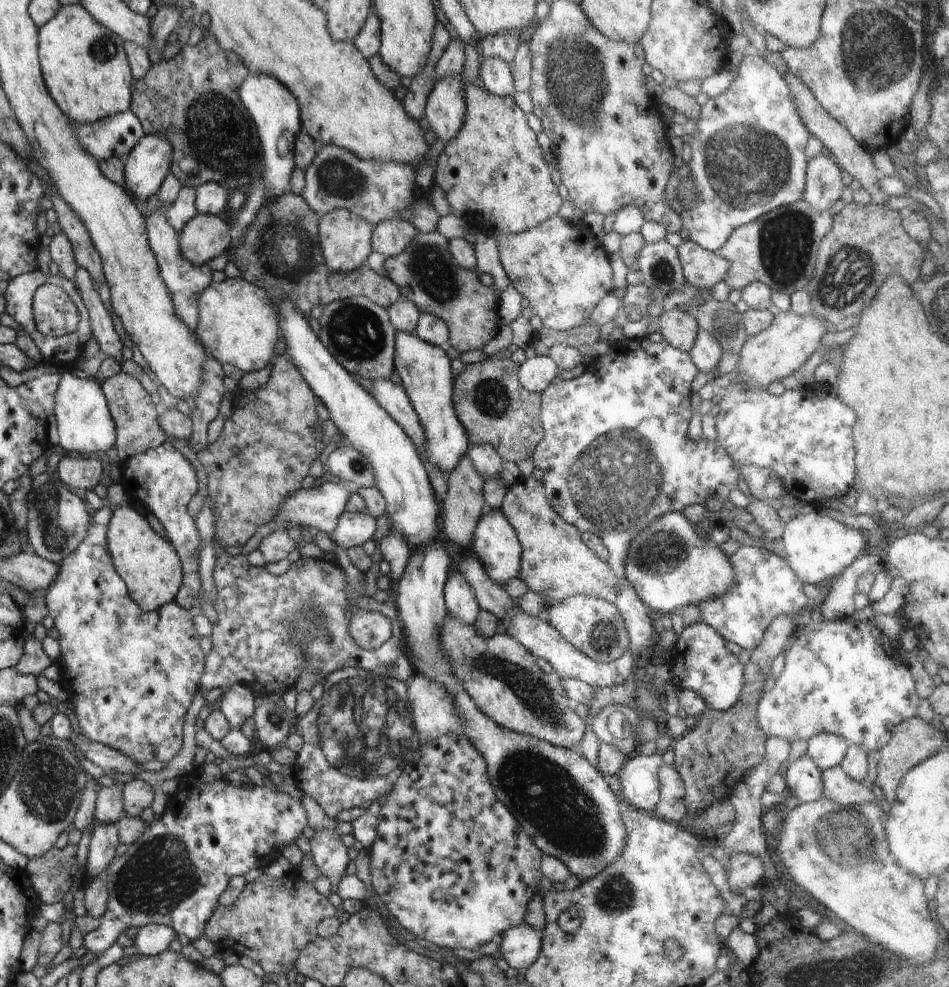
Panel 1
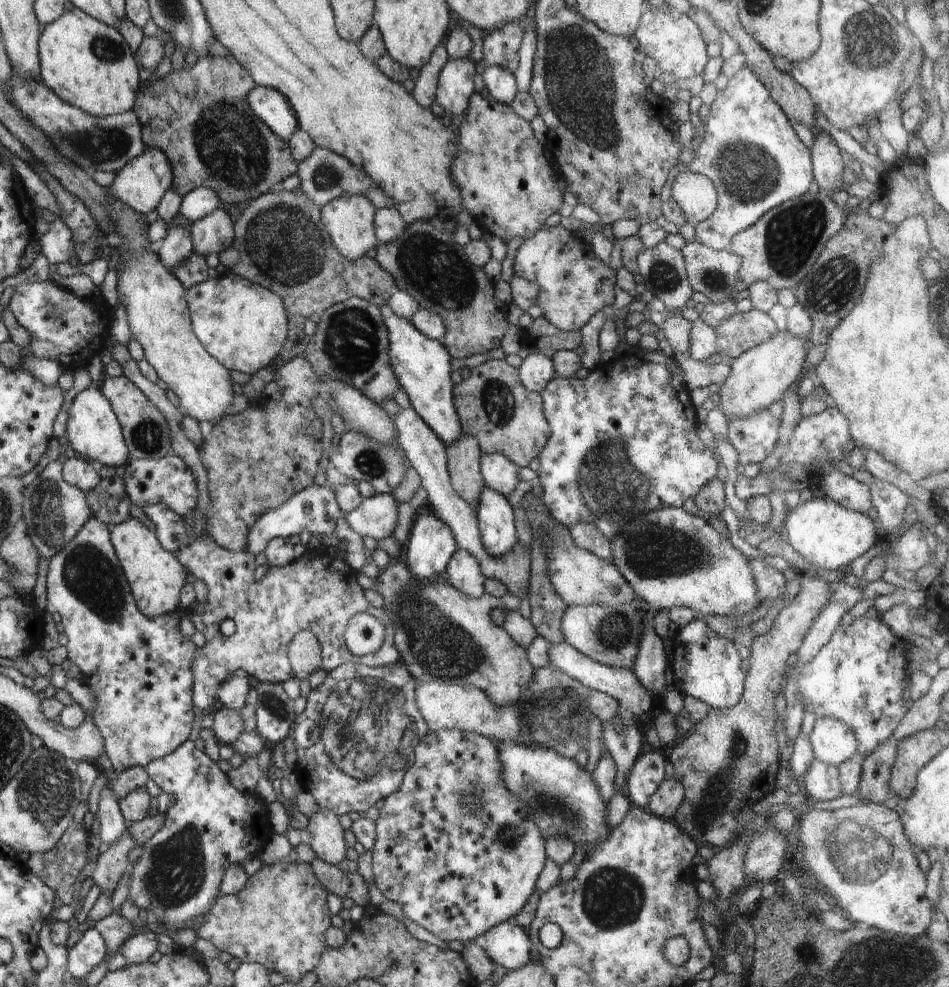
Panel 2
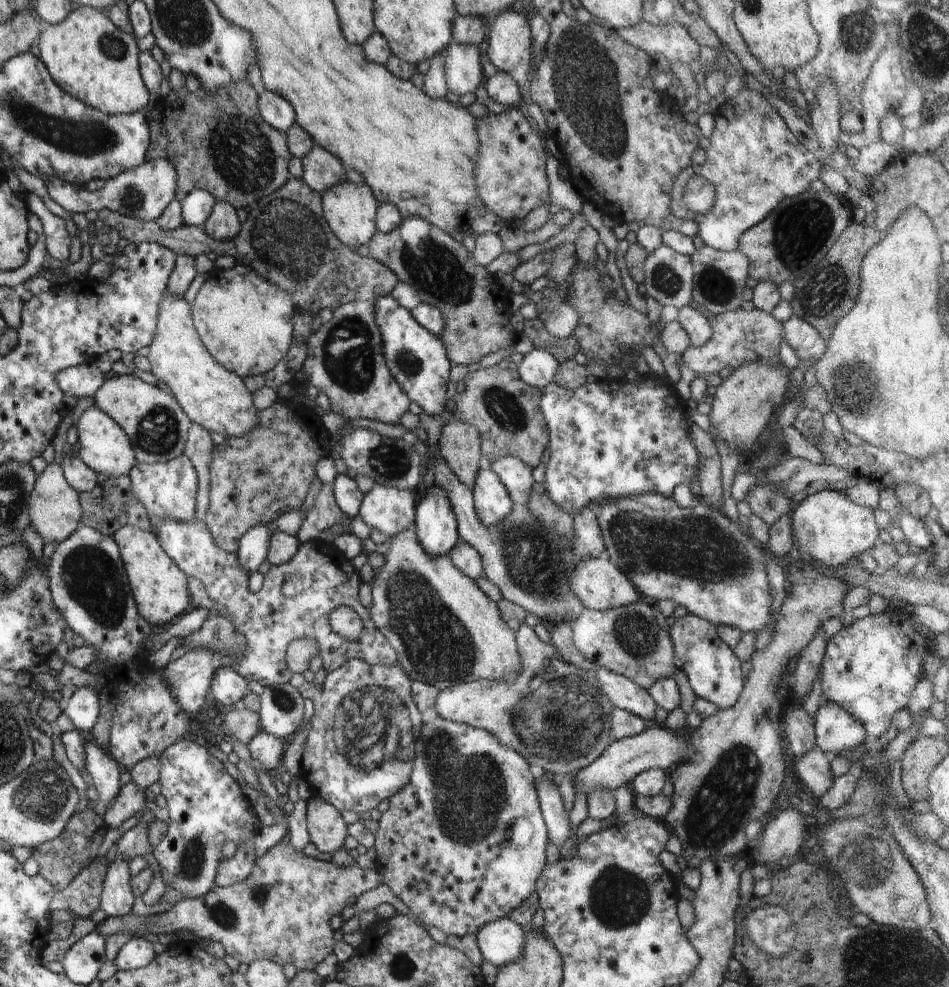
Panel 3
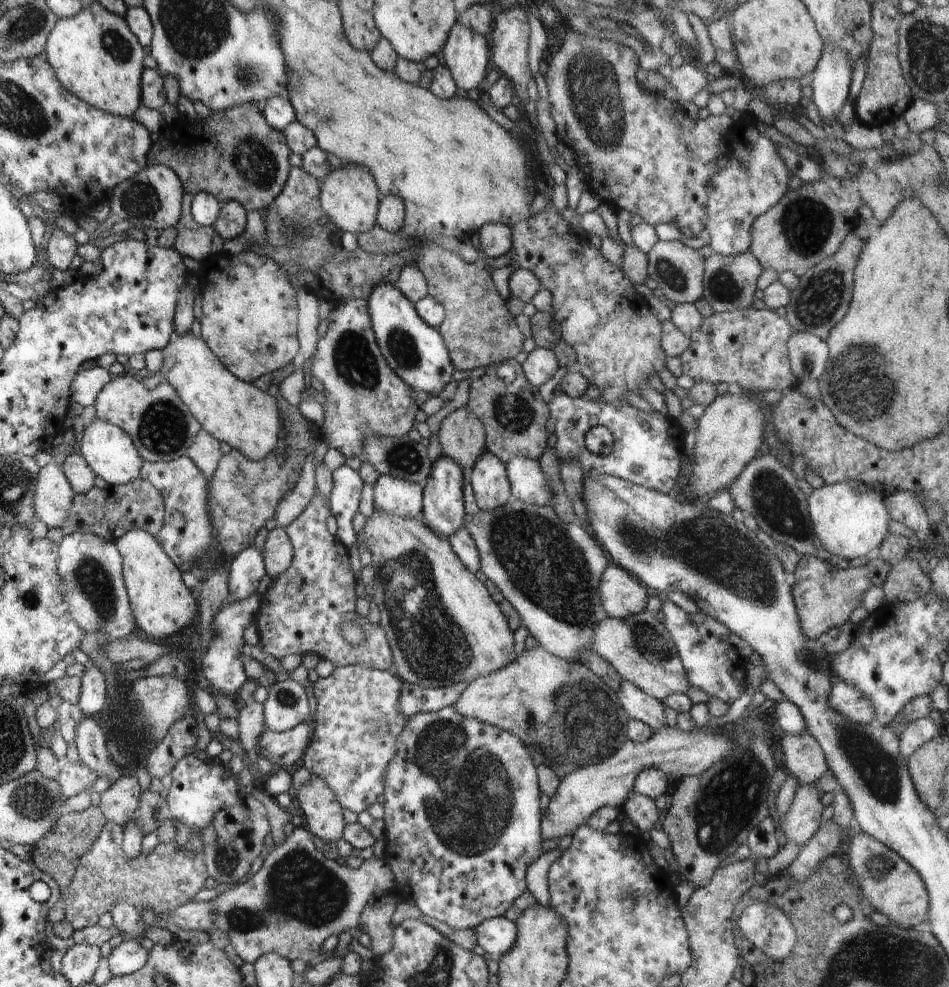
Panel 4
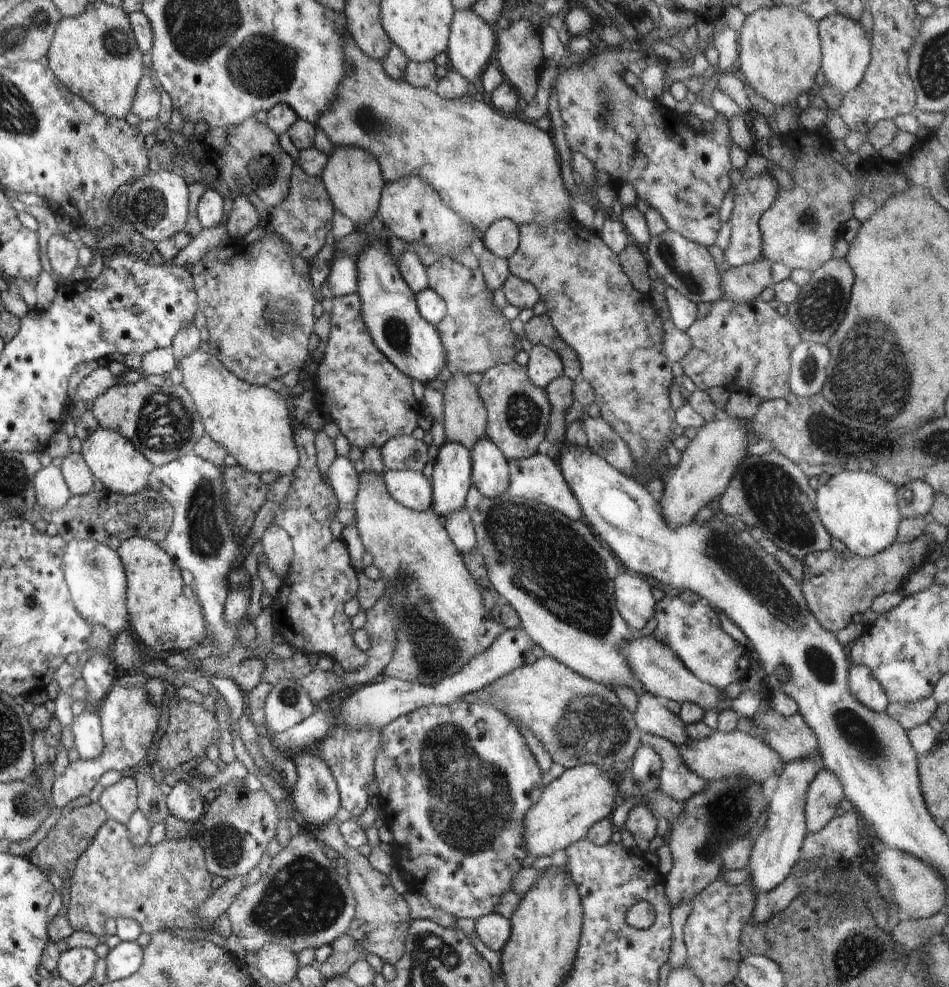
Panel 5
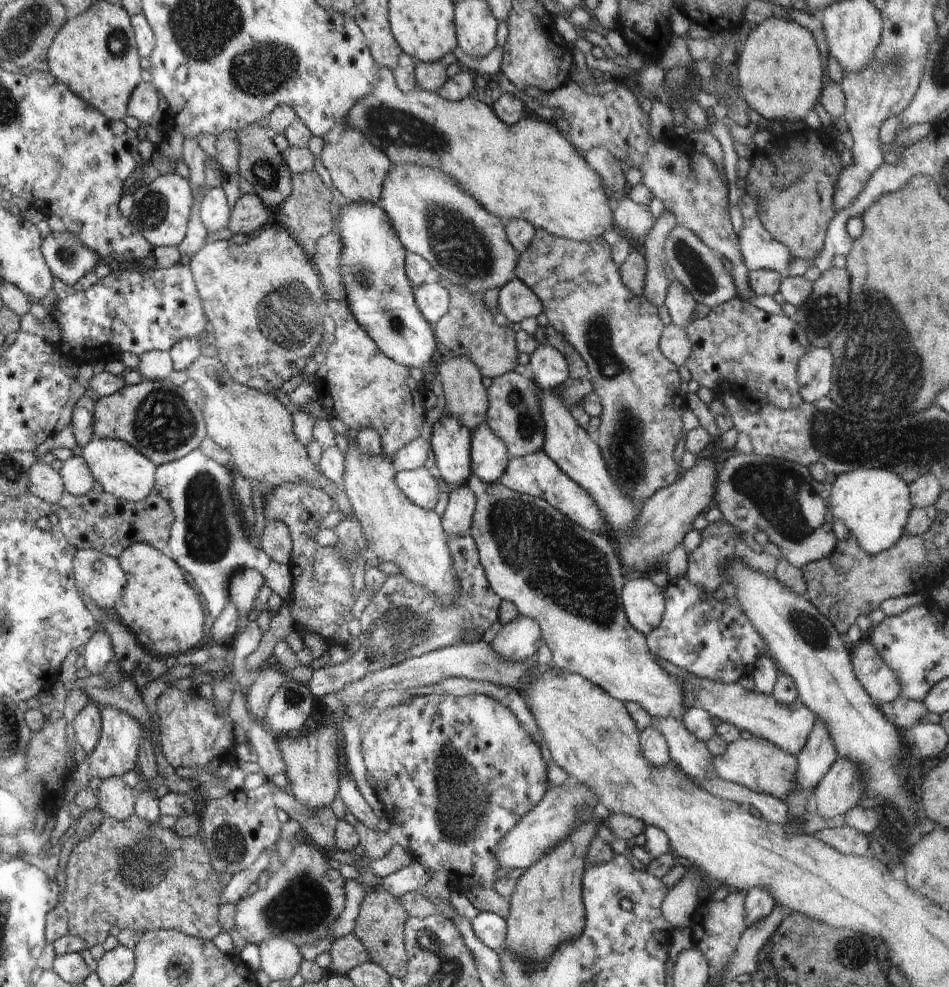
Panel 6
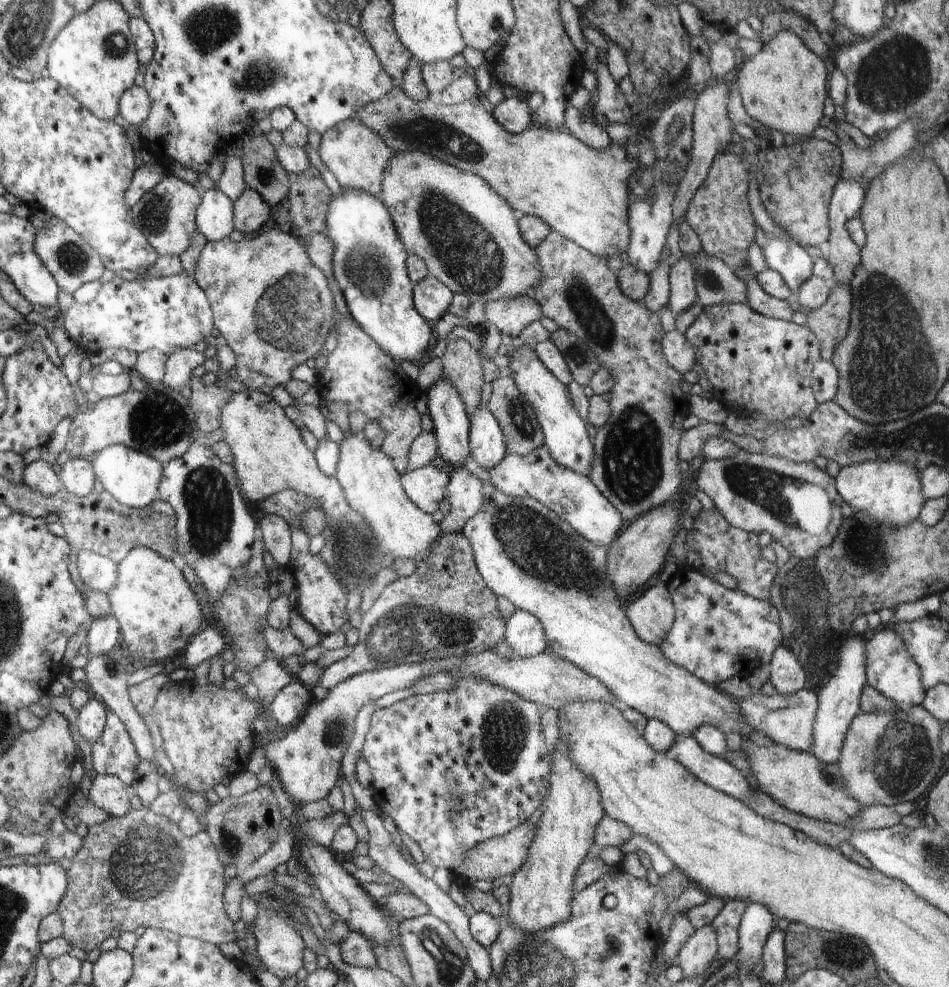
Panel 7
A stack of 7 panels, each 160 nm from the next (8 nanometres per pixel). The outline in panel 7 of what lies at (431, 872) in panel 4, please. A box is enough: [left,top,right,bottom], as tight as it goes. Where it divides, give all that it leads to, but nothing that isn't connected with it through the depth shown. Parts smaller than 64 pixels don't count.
[362,677,552,870]

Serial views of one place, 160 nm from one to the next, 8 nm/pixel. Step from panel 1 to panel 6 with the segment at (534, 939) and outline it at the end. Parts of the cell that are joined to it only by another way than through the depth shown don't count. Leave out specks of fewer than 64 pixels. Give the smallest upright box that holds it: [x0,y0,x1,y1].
[470,912,507,951]

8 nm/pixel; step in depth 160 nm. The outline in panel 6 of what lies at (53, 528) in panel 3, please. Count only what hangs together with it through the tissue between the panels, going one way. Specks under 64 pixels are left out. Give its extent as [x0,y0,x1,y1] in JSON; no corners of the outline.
[28,461,66,503]

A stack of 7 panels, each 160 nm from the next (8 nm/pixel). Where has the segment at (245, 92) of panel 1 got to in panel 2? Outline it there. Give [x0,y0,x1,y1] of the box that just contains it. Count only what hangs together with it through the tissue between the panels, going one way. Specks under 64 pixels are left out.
[247,85,298,142]

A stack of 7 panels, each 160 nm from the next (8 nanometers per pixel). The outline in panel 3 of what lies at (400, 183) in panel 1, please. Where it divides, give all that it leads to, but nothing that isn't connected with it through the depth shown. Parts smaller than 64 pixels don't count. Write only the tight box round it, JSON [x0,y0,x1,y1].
[302,145,348,194]

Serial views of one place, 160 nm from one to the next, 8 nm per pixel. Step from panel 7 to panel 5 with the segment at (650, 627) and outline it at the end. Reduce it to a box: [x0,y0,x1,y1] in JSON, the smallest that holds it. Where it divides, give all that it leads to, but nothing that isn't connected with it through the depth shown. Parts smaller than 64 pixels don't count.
[614,573,655,633]

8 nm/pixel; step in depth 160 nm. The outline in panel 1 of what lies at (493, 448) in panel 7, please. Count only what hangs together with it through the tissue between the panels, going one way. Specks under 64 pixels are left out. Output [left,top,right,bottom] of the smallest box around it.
[469,509,523,586]

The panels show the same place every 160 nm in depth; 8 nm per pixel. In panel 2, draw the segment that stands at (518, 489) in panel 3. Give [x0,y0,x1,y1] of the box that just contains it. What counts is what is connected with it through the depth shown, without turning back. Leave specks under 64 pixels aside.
[480,453,521,497]

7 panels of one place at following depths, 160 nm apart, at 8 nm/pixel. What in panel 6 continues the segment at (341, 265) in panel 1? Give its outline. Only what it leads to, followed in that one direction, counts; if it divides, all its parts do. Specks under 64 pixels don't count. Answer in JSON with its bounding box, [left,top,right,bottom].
[321,120,392,203]

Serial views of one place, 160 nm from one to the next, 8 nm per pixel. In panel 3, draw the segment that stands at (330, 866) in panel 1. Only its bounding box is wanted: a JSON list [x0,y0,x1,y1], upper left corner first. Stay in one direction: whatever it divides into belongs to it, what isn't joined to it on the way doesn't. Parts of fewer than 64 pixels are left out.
[306,796,347,854]

